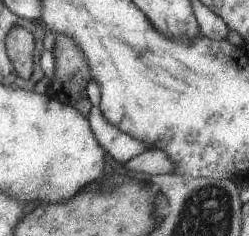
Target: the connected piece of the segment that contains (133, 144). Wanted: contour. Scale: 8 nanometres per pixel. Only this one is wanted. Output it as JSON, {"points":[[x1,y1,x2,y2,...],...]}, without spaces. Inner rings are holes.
{"points":[[90,79,85,86,85,93,91,102,87,118,90,120,90,127,103,149,110,156,120,163,125,163,129,158,140,154,148,146,143,140,131,137,125,132,119,131,112,126,100,110,99,86,94,79]]}

